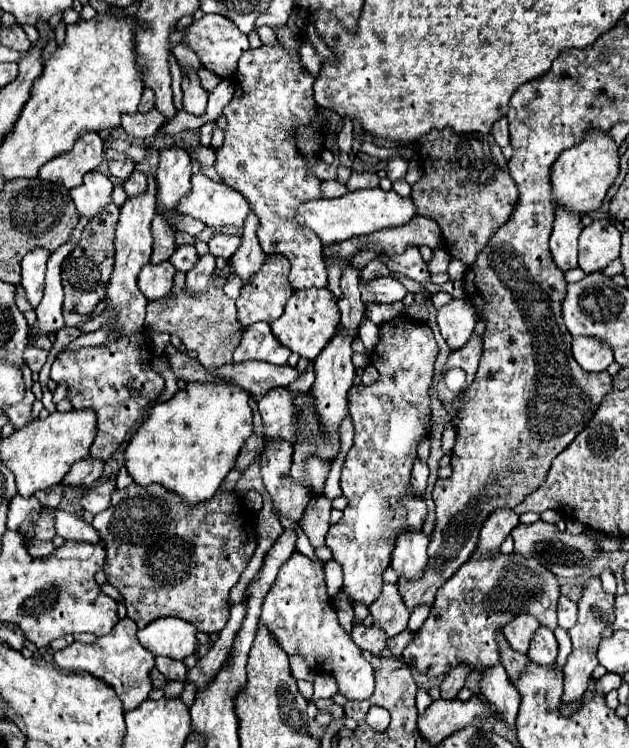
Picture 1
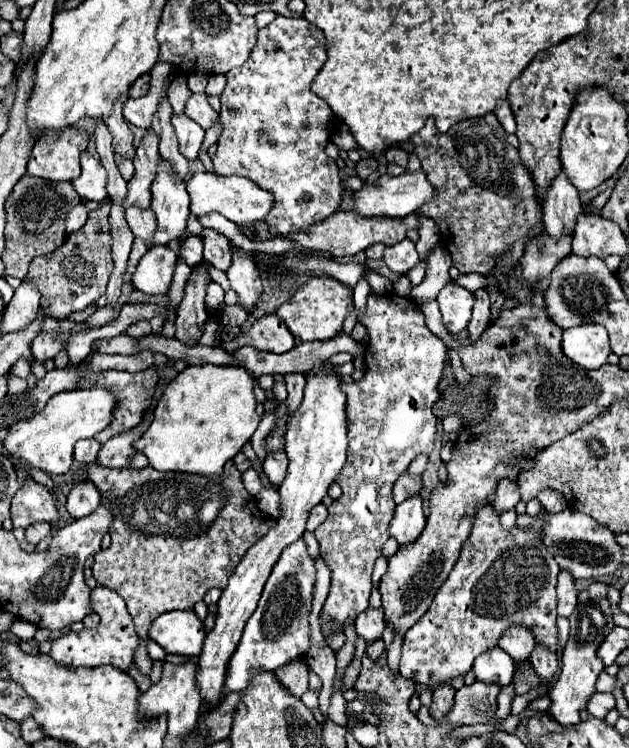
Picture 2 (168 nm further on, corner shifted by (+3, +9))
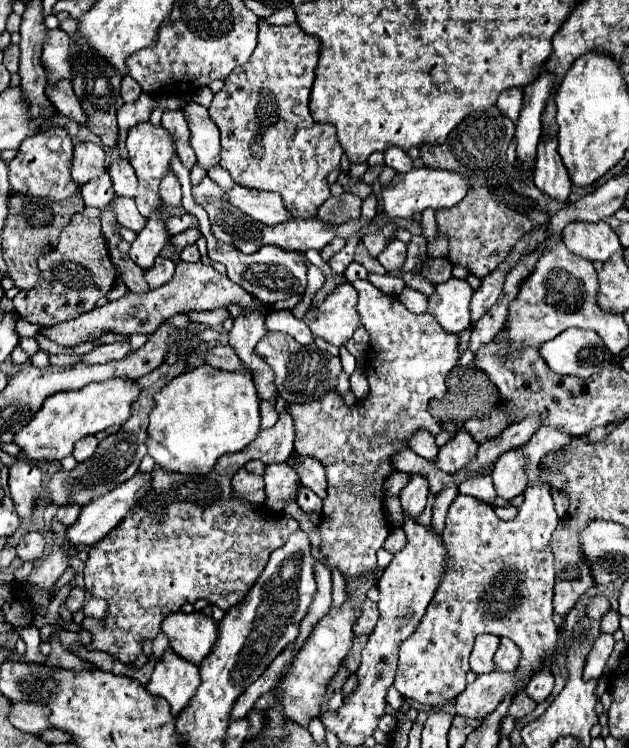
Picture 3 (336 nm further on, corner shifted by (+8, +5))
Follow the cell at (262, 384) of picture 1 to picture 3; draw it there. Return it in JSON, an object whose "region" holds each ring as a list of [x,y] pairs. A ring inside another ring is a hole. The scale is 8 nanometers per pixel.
{"region":[[[113,342],[105,346],[97,346],[91,352],[81,356],[83,364],[101,364],[101,362],[111,362],[111,360],[121,360],[129,354],[131,344],[129,342]]]}

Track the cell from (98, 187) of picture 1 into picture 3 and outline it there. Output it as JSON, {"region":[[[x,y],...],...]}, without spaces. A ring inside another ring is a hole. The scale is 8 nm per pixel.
{"region":[[[79,142],[73,148],[71,160],[71,176],[79,184],[87,184],[89,180],[101,176],[105,170],[105,150],[95,142]]]}

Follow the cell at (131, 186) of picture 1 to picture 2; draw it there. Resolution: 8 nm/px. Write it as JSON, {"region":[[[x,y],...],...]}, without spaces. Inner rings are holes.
{"region":[[[128,96],[116,100],[114,104],[114,110],[110,116],[104,118],[104,124],[108,126],[110,134],[112,134],[112,148],[116,154],[128,158],[128,160],[134,160],[134,146],[132,146],[132,130],[130,126],[124,122],[124,116],[122,116],[122,106],[126,102]]]}

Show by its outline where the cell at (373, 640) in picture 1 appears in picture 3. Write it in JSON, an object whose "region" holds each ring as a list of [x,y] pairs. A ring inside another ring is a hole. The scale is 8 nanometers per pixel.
{"region":[[[363,600],[363,604],[359,604],[359,620],[355,620],[353,632],[357,636],[371,634],[373,628],[375,628],[375,624],[377,624],[377,618],[379,618],[377,604],[371,602],[371,600]]]}

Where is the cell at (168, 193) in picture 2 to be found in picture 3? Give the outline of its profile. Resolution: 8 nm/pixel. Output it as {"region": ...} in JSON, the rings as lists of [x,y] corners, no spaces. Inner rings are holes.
{"region":[[[161,210],[155,212],[151,218],[147,218],[145,228],[137,234],[135,242],[131,244],[129,250],[129,258],[143,270],[153,268],[155,258],[159,256],[161,248],[167,244],[167,230],[165,230],[165,218],[167,214],[163,214]]]}

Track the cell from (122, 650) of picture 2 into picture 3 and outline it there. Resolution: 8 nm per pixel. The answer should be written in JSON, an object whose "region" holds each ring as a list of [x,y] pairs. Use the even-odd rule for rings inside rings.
{"region":[[[91,596],[87,600],[87,604],[83,606],[83,612],[87,616],[93,616],[93,618],[103,618],[105,616],[105,610],[107,610],[107,602],[105,600],[99,600],[95,596]]]}

